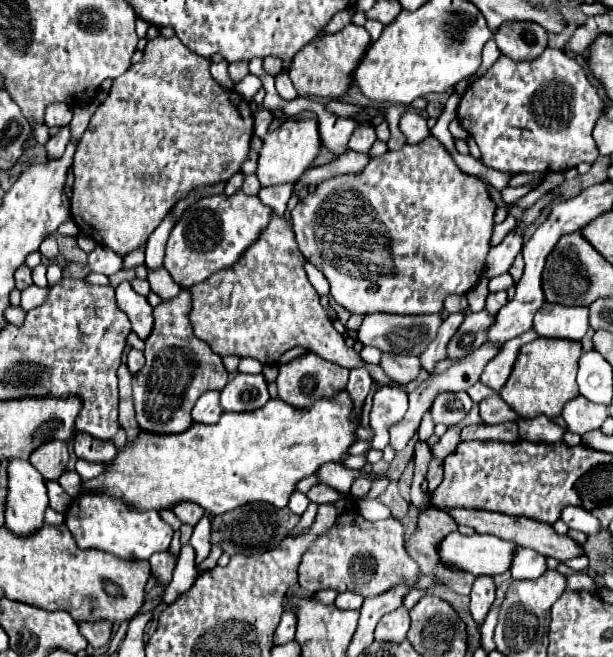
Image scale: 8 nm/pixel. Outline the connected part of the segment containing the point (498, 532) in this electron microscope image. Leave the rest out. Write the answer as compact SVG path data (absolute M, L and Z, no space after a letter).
M453 509L453 511L445 511L447 515L451 515L455 519L455 523L459 525L469 525L473 527L477 533L487 533L487 535L495 535L499 539L507 539L517 543L519 547L529 547L539 551L545 557L555 557L555 559L573 559L579 555L585 555L583 547L577 545L571 537L567 535L557 535L555 529L551 525L533 521L533 519L521 519L521 517L509 517L509 515L497 515L497 513L489 513L489 511L477 511L477 509Z

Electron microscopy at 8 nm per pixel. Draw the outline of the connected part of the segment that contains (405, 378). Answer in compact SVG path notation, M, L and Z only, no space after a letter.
M383 353L381 367L383 367L383 371L395 383L407 385L407 383L411 383L411 381L417 379L417 375L421 371L421 361L419 361L419 357L401 357L401 355Z

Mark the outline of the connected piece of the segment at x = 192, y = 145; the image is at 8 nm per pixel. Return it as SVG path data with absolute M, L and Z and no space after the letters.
M159 35L147 43L147 47L143 51L143 59L139 63L133 63L121 77L117 77L113 81L107 99L95 111L95 115L89 121L87 131L83 133L83 137L79 141L75 161L73 161L75 185L73 185L73 197L71 197L71 217L83 235L91 235L99 245L107 245L113 251L117 251L119 255L127 255L149 239L149 235L157 229L157 225L167 217L171 207L177 201L185 199L189 191L197 189L201 185L215 185L221 181L229 181L229 177L235 175L239 171L239 165L247 159L251 137L253 137L253 111L249 107L249 101L245 97L241 97L237 91L231 91L231 89L223 91L223 87L211 77L209 61L205 57L195 55L189 49L185 49L185 45L177 37L165 39Z

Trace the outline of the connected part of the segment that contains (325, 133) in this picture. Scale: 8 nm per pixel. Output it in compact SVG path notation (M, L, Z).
M309 99L309 103L305 105L305 111L313 111L317 113L317 121L319 121L319 134L321 143L325 143L325 147L335 153L335 155L345 155L349 151L347 141L351 137L351 133L355 131L355 127L359 125L371 125L367 123L357 123L353 119L343 119L337 117L333 113L329 113L319 101Z

